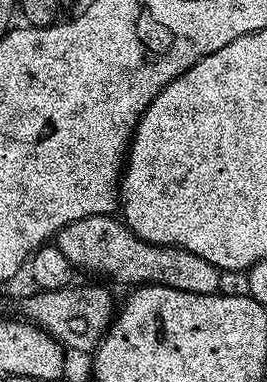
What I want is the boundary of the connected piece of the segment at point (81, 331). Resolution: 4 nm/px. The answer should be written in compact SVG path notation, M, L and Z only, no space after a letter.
M71 284L68 289L34 291L27 301L19 303L17 316L51 333L62 344L63 349L67 351L75 349L78 353L90 355L98 348L102 336L110 330L110 323L116 316L116 301L114 305L114 297L105 289L107 288L105 284L78 284Z

